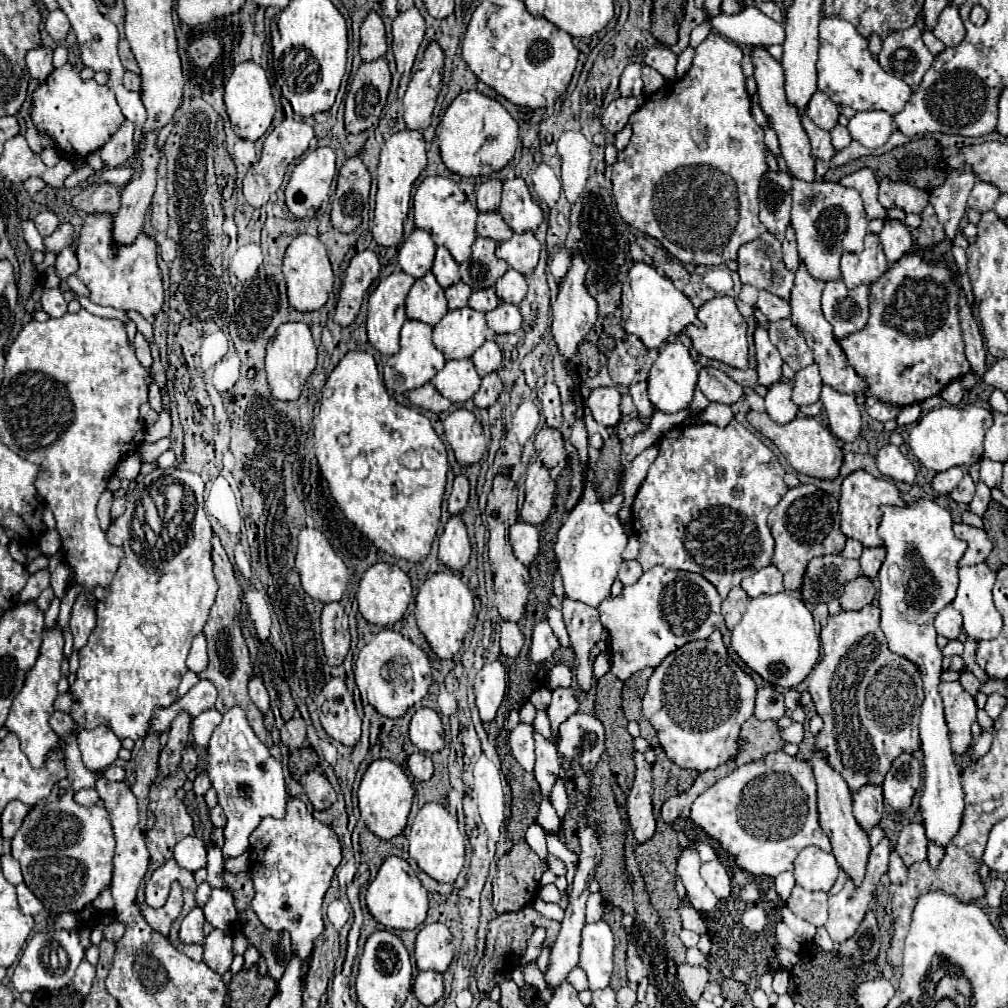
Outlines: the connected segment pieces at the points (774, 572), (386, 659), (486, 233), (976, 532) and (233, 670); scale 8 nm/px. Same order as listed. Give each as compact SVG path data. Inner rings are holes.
M768 565L768 567L756 571L752 577L746 577L742 581L742 587L746 589L748 597L758 597L764 593L768 593L768 595L780 593L780 591L784 591L782 573L774 565Z
M382 629L368 645L360 649L354 671L362 699L366 699L380 715L390 719L402 717L428 693L432 685L430 661L424 651L416 647L408 637L392 629Z
M492 211L492 213L480 213L478 215L478 225L476 225L476 231L478 231L478 237L490 237L498 243L502 241L508 241L514 233L512 229L504 223L502 215Z
M954 523L954 531L956 535L960 535L960 539L968 541L968 551L964 553L964 559L960 561L960 565L984 563L992 551L992 541L988 539L986 531L966 523Z
M216 535L212 537L212 563L214 563L214 575L216 575L216 581L218 581L218 593L216 593L216 601L212 605L210 617L204 625L204 635L208 639L210 663L202 673L198 673L198 677L208 679L216 685L216 689L218 689L216 709L220 713L226 713L228 709L232 709L236 705L242 707L246 711L248 723L254 729L254 733L258 735L258 739L266 741L268 733L264 729L264 715L258 711L258 707L248 697L248 681L252 677L252 663L250 663L250 657L248 657L248 647L244 643L242 629L240 629L240 619L238 619L240 605L242 605L242 601L240 601L242 589L240 589L240 585L236 581L236 575L232 571L232 563L230 563L228 555L224 555L224 547L220 545L220 539Z

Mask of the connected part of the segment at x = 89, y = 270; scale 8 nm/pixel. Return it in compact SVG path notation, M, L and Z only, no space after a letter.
M84 215L84 227L76 245L80 269L76 277L88 287L90 301L96 305L110 305L120 311L138 311L142 317L152 319L162 303L162 277L156 263L156 243L148 235L140 235L128 247L112 245L112 217L110 215Z

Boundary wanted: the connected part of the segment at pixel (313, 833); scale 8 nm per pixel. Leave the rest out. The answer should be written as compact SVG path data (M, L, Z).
M288 797L284 819L264 819L250 835L250 873L256 889L250 905L266 929L290 933L292 951L304 965L310 963L314 941L324 931L322 899L340 859L338 835L314 819L300 797Z

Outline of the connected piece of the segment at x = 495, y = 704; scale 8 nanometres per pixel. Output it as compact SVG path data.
M500 661L484 665L476 679L474 679L474 693L476 693L476 705L480 711L482 721L492 721L496 717L496 711L504 699L506 693L506 671Z

